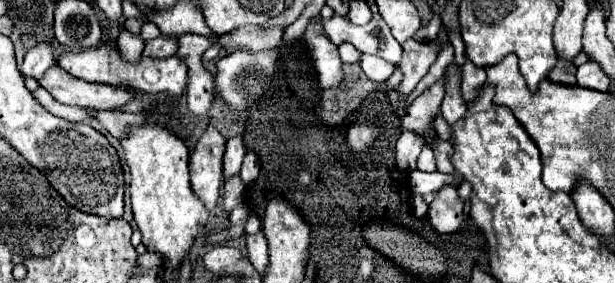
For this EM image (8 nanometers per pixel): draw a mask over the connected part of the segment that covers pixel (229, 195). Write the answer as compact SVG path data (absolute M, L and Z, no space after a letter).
M233 177L225 183L223 187L223 209L225 209L225 215L229 217L231 211L243 203L243 195L245 195L245 185L239 177Z

